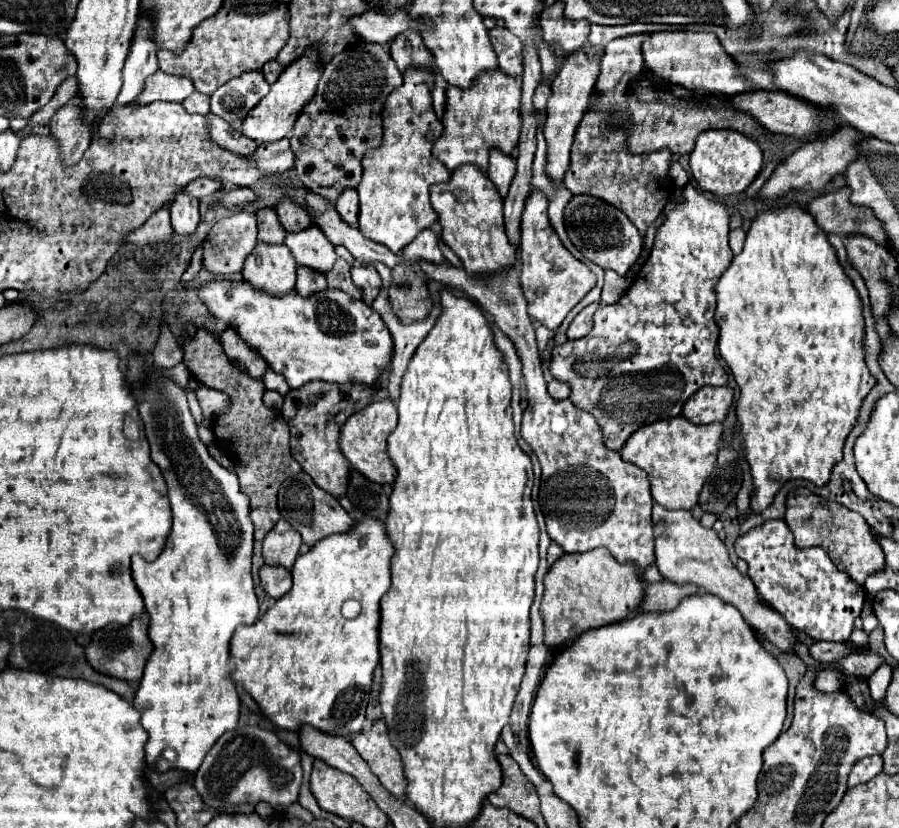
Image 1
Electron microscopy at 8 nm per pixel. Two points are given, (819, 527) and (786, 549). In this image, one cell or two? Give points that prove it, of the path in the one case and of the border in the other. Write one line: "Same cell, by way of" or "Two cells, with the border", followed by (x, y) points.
Two cells, with the border (783, 519), (792, 531), (796, 546), (800, 548), (823, 548), (832, 559), (832, 562), (842, 572), (847, 572), (848, 574)

